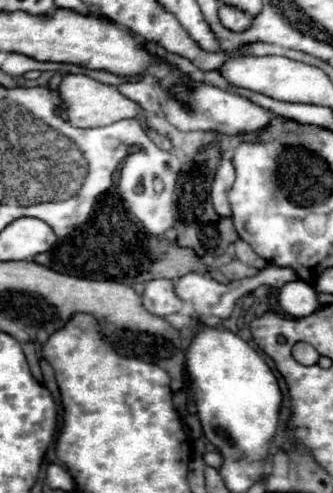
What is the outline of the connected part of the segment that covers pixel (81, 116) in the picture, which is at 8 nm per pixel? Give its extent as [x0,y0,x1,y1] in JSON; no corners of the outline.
[58,74,142,128]

